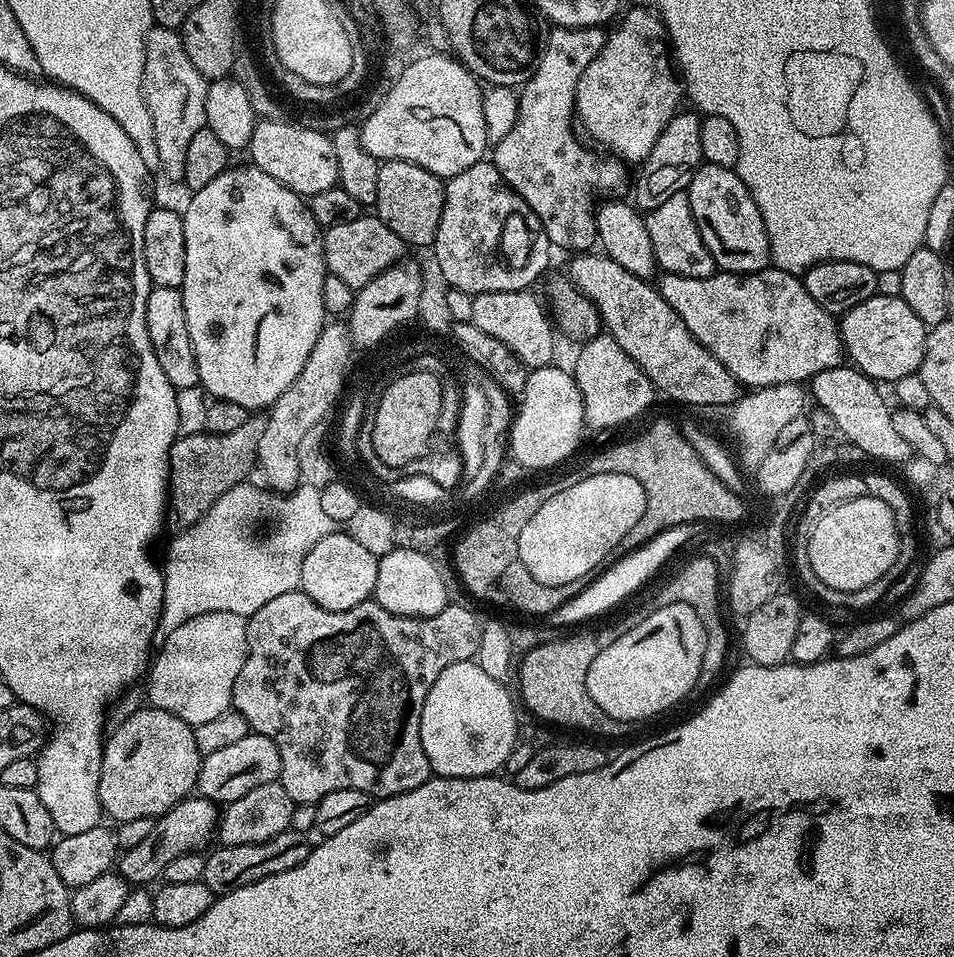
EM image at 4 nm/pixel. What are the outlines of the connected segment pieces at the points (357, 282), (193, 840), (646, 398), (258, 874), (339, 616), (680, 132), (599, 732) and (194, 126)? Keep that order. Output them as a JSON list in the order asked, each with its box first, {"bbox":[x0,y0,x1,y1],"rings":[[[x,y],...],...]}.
[{"bbox":[323,214,406,289],"rings":[[[361,214],[354,222],[342,222],[342,226],[334,226],[327,229],[323,233],[324,237],[324,262],[327,271],[331,275],[342,278],[342,282],[346,282],[346,286],[360,289],[366,286],[366,282],[370,282],[378,274],[382,274],[386,269],[392,268],[396,264],[401,263],[400,256],[406,251],[406,245],[402,238],[398,238],[398,234],[394,234],[394,230],[387,228],[382,221],[375,215]]]},{"bbox":[119,794,218,886],"rings":[[[199,794],[181,800],[165,816],[159,817],[153,823],[150,835],[142,838],[138,846],[130,846],[119,853],[120,876],[132,886],[151,885],[151,880],[155,876],[157,879],[166,870],[166,862],[171,862],[187,852],[200,852],[207,849],[208,839],[210,841],[213,839],[217,823],[218,808],[211,800],[206,800]]]},{"bbox":[574,334,654,428],"rings":[[[607,334],[589,336],[576,356],[574,375],[584,403],[585,423],[589,427],[610,428],[640,416],[652,404],[654,389],[650,378]]]},{"bbox":[204,830,310,896],"rings":[[[289,830],[261,844],[239,844],[229,848],[216,846],[216,849],[213,847],[204,856],[204,885],[216,896],[224,896],[233,888],[241,888],[250,882],[258,882],[270,874],[290,870],[308,857],[310,844],[304,840],[307,840],[305,833]]]},{"bbox":[232,591,481,805],"rings":[[[294,591],[286,594],[278,594],[278,598],[270,598],[270,602],[266,602],[266,606],[262,606],[262,610],[258,610],[254,615],[247,617],[248,621],[248,653],[246,654],[246,662],[242,662],[242,670],[238,670],[238,678],[234,678],[234,690],[232,691],[232,708],[238,714],[242,714],[242,718],[246,718],[249,729],[255,735],[270,738],[270,742],[274,742],[274,746],[278,746],[278,754],[280,755],[280,778],[279,784],[286,790],[286,794],[290,794],[293,805],[297,804],[316,804],[326,794],[330,794],[330,790],[346,790],[353,788],[354,790],[362,790],[370,798],[383,798],[385,796],[397,796],[403,792],[414,790],[418,786],[422,786],[433,775],[430,762],[426,758],[426,750],[422,750],[422,738],[420,737],[420,719],[422,718],[422,706],[426,702],[426,694],[430,694],[430,686],[434,686],[434,682],[438,682],[438,674],[442,674],[442,670],[446,670],[446,666],[450,666],[454,662],[462,662],[463,660],[471,660],[478,650],[478,634],[480,633],[481,617],[476,617],[471,612],[469,605],[458,606],[448,604],[441,612],[433,616],[399,616],[398,614],[390,614],[390,610],[386,610],[375,599],[369,598],[363,600],[358,606],[350,606],[350,610],[338,610],[331,612],[322,606],[318,606],[318,602],[314,602],[314,598],[310,598],[305,592]]]},{"bbox":[634,110,704,210],"rings":[[[696,110],[684,111],[677,111],[676,115],[670,118],[670,122],[666,122],[662,134],[658,134],[658,142],[654,142],[654,150],[650,150],[648,157],[639,165],[640,173],[637,176],[635,173],[636,200],[634,199],[634,204],[641,210],[662,206],[666,198],[685,191],[704,159],[701,113]]]},{"bbox":[520,635,625,736],"rings":[[[561,635],[559,640],[548,641],[538,645],[524,655],[520,664],[520,697],[525,706],[533,712],[537,721],[548,726],[557,724],[560,728],[577,728],[580,732],[593,732],[596,736],[616,736],[623,728],[625,721],[610,718],[590,698],[590,690],[586,686],[586,674],[590,670],[590,662],[600,653],[601,645],[596,644],[592,636]]]},{"bbox":[142,26,209,181],"rings":[[[153,26],[146,34],[142,94],[154,121],[154,143],[158,146],[159,171],[172,180],[183,181],[186,149],[194,134],[206,127],[206,90],[209,81],[190,62],[186,46],[175,28]]]}]

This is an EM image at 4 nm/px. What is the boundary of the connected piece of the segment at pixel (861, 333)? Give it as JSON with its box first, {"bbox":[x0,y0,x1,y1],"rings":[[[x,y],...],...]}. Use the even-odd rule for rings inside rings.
{"bbox":[838,294,929,382],"rings":[[[877,294],[866,298],[866,302],[858,302],[858,306],[843,313],[838,323],[847,359],[863,376],[877,382],[895,382],[919,373],[929,329],[901,296]]]}

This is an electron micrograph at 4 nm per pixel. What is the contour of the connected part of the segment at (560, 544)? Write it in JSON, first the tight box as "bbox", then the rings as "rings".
{"bbox":[518,474,646,586],"rings":[[[594,474],[555,494],[518,534],[522,566],[546,586],[561,586],[595,570],[598,562],[622,542],[646,510],[646,490],[630,474]]]}

